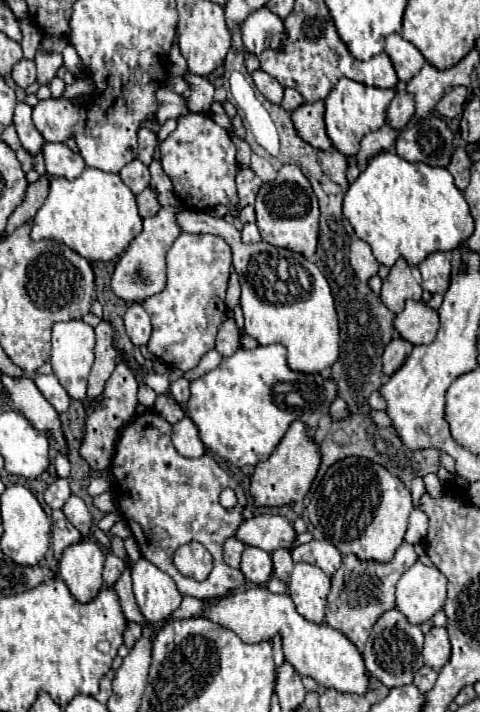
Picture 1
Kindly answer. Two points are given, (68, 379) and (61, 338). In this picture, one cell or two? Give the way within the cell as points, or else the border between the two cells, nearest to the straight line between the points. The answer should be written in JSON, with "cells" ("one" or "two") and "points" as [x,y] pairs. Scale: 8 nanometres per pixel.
{"cells":"one","points":[[68,359]]}

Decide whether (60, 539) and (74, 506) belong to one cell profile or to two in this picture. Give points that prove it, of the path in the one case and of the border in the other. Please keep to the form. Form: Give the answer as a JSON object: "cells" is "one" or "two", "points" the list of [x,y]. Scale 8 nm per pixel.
{"cells":"two","points":[[62,510],[64,511],[66,518],[68,519],[69,525],[71,527],[77,528],[78,532],[80,532],[80,534],[82,534],[83,537]]}

